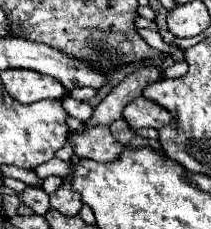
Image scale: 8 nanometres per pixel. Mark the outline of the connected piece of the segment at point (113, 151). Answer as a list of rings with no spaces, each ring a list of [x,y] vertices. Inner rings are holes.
[[[95,126],[85,132],[67,138],[73,144],[77,158],[89,158],[97,162],[113,162],[121,156],[123,146],[111,136],[109,126]]]

